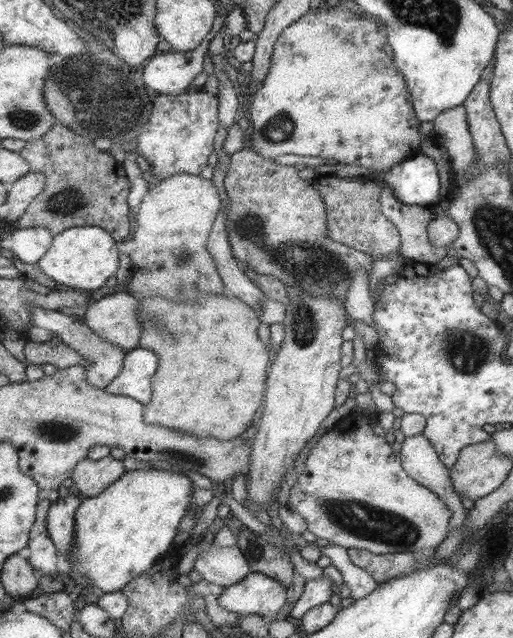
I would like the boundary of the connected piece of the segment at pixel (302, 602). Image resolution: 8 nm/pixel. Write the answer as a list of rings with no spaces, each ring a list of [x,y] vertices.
[[[329,576],[306,580],[303,593],[291,609],[291,617],[296,618],[298,622],[309,610],[329,602],[331,595],[333,595],[333,581]]]

